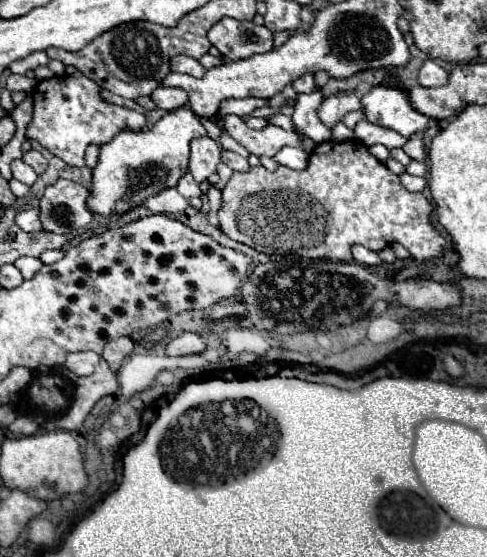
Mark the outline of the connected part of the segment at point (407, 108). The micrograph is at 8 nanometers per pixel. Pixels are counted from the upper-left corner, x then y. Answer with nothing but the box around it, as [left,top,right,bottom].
[361,71,431,137]

